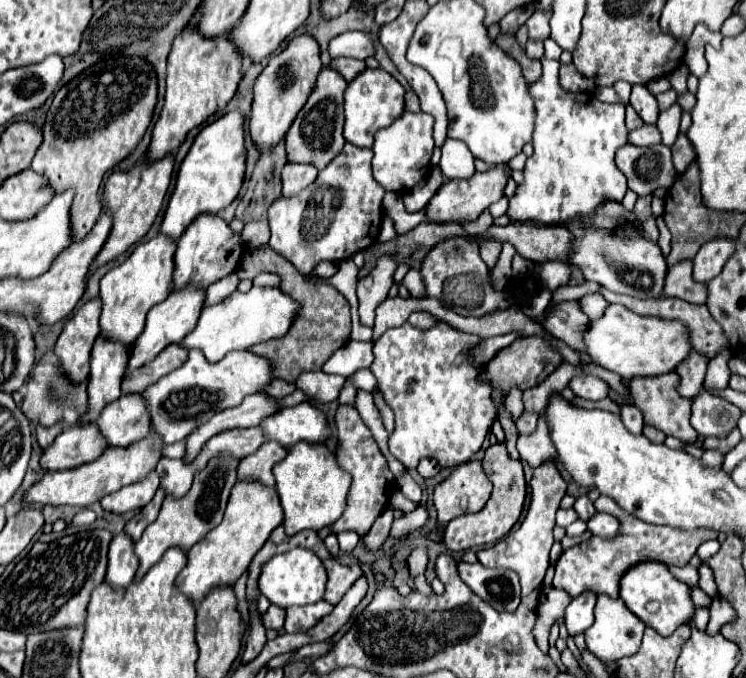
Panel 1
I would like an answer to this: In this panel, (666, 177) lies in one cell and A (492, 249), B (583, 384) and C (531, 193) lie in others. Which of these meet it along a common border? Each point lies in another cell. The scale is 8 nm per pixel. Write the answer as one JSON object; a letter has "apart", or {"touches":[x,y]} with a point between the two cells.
{"A":"apart","B":"apart","C":{"touches":[618,167]}}

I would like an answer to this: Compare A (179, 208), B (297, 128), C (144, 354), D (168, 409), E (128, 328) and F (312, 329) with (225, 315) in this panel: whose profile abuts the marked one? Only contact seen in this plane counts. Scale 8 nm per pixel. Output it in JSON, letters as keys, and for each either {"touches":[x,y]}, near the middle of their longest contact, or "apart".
{"A":"apart","B":"apart","C":{"touches":[194,326]},"D":{"touches":[219,359]},"E":"apart","F":{"touches":[291,323]}}

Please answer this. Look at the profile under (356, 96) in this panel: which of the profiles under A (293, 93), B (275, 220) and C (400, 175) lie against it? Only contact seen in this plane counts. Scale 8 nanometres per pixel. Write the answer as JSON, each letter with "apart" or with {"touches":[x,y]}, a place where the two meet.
{"A":"apart","B":{"touches":[358,147]},"C":{"touches":[385,127]}}

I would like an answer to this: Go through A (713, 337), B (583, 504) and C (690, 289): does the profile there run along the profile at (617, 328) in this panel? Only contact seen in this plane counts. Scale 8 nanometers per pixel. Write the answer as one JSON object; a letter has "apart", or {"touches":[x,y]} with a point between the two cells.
{"A":{"touches":[657,316]},"B":"apart","C":"apart"}

